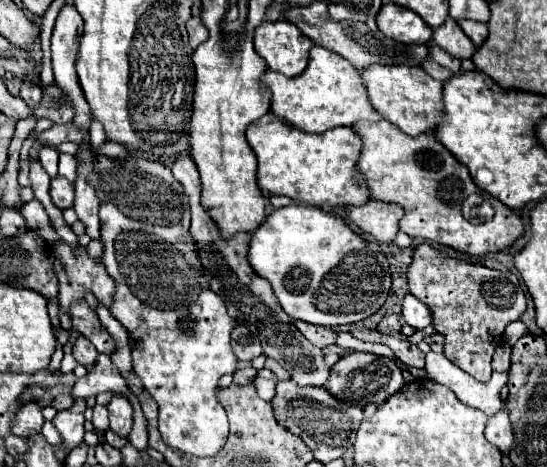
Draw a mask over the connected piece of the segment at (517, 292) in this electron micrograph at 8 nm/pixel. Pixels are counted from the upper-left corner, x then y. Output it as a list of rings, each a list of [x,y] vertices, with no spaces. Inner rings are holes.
[[[420,244],[408,266],[408,286],[412,296],[428,304],[432,326],[446,338],[444,356],[478,382],[488,382],[492,376],[492,354],[502,344],[506,326],[526,312],[526,296],[520,280],[512,272],[450,258],[430,244]]]

